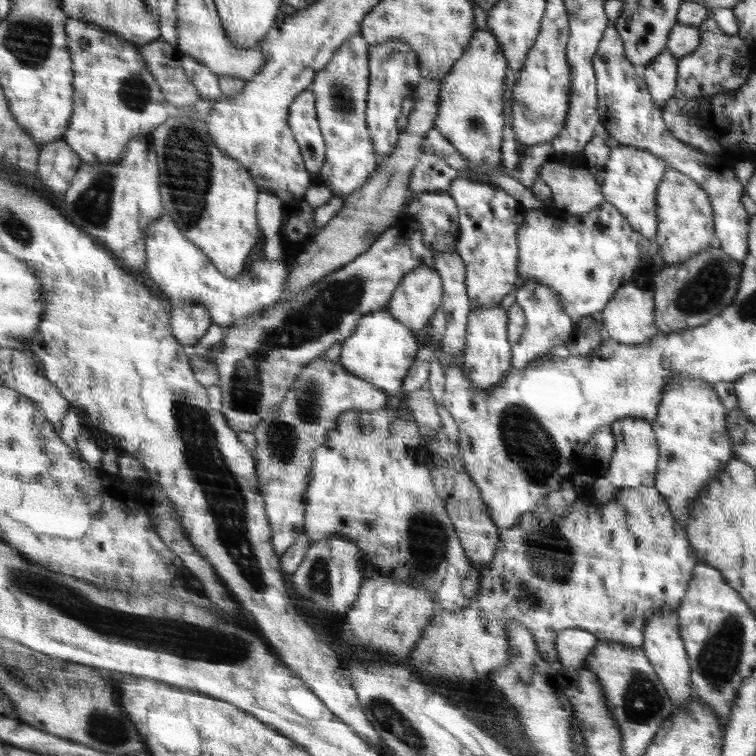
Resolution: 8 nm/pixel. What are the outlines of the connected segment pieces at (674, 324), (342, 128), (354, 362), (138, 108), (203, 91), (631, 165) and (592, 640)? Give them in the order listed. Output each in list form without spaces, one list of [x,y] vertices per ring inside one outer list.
[[[714,243],[685,262],[665,266],[652,277],[656,320],[660,333],[670,334],[702,327],[730,307],[742,284],[742,268]]]
[[[362,32],[350,36],[334,51],[333,58],[317,72],[309,86],[314,96],[318,96],[317,120],[325,139],[325,166],[321,170],[320,183],[334,192],[337,202],[352,195],[377,170],[377,156],[366,123],[369,47]]]
[[[384,308],[362,316],[353,334],[342,342],[342,353],[338,362],[352,375],[370,381],[390,395],[398,395],[422,344],[422,332],[412,331],[408,325],[400,323],[388,308]]]
[[[71,18],[66,29],[70,35],[70,49],[74,55],[74,71],[76,71],[75,113],[66,133],[66,140],[80,154],[84,163],[116,163],[122,159],[130,139],[144,132],[152,132],[156,126],[169,118],[170,108],[164,106],[164,94],[160,92],[160,85],[148,71],[146,61],[140,56],[134,44],[126,42],[126,39],[112,33],[104,25],[84,20]]]
[[[182,54],[181,65],[182,69],[186,71],[188,79],[192,81],[192,85],[198,89],[200,99],[216,102],[220,98],[219,76],[214,74],[210,68],[186,54]]]
[[[616,143],[608,153],[601,182],[603,197],[622,213],[634,230],[647,238],[654,239],[657,236],[657,190],[666,170],[669,169],[666,168],[664,160],[645,149]]]
[[[582,629],[558,632],[554,645],[558,651],[559,668],[568,668],[569,671],[578,670],[583,666],[585,659],[592,654],[594,647],[598,646],[598,641],[600,641],[598,636]]]

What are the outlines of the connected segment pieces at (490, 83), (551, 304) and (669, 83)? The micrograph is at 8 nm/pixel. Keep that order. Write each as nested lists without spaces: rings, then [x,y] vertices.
[[[478,29],[470,39],[465,54],[454,63],[453,70],[441,84],[438,117],[433,128],[438,129],[460,155],[468,161],[468,168],[459,172],[458,177],[474,176],[472,169],[486,165],[498,168],[500,164],[500,142],[504,136],[504,88],[506,88],[508,61],[502,53],[496,37],[490,29]]]
[[[528,280],[523,286],[517,288],[516,303],[518,303],[525,312],[526,328],[519,342],[516,343],[516,345],[513,345],[512,367],[522,370],[535,360],[550,358],[547,351],[550,351],[553,346],[565,345],[569,341],[571,334],[574,333],[574,321],[568,316],[568,313],[564,311],[562,298],[556,293],[556,290],[553,290],[551,287],[545,286],[544,284],[539,284],[536,280]]]
[[[665,48],[644,67],[645,82],[648,84],[650,95],[653,96],[654,103],[662,109],[669,104],[678,91],[677,64],[678,59]]]

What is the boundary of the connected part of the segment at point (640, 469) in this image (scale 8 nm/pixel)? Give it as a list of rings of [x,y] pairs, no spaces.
[[[624,417],[610,426],[616,440],[609,468],[604,476],[596,476],[592,486],[596,503],[606,504],[618,498],[620,489],[638,486],[652,487],[655,484],[660,451],[652,423],[638,417]]]

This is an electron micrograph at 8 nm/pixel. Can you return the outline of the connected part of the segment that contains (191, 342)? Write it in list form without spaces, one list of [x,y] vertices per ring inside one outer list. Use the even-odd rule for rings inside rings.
[[[202,303],[173,307],[171,310],[170,324],[173,325],[173,334],[177,340],[186,347],[186,353],[192,358],[196,343],[200,343],[206,329],[212,324],[210,311]]]

